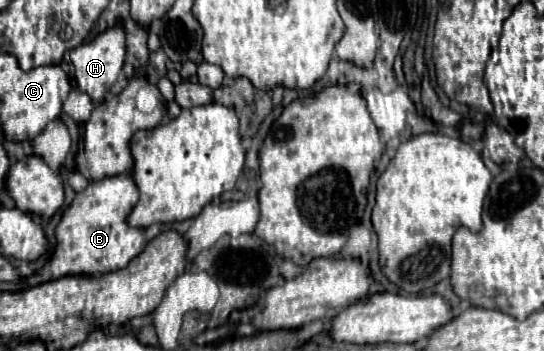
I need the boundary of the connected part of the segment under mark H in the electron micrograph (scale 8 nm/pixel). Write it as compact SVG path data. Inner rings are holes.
M117 21L107 31L99 33L91 43L83 43L83 45L71 49L69 63L73 65L73 77L79 85L79 89L87 91L87 95L93 101L103 101L107 91L111 89L111 85L117 81L119 71L123 69L125 55L127 55L127 37L125 37L125 29L123 29L121 21Z

